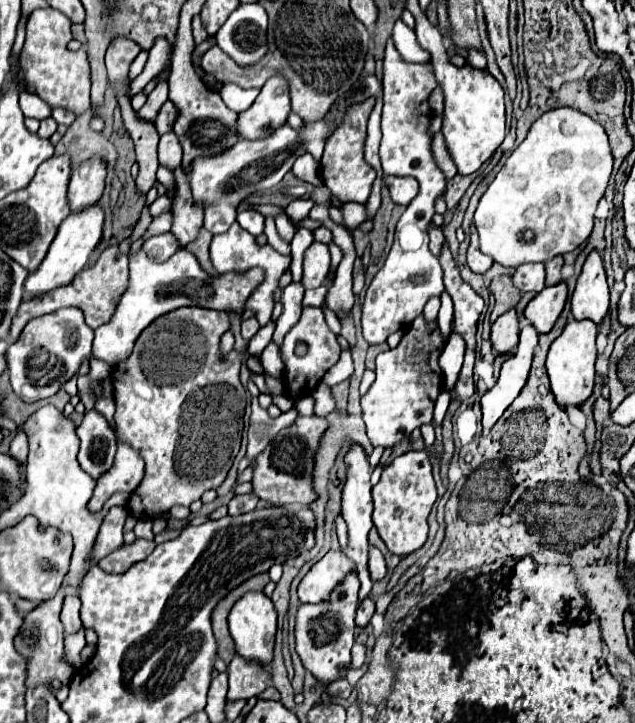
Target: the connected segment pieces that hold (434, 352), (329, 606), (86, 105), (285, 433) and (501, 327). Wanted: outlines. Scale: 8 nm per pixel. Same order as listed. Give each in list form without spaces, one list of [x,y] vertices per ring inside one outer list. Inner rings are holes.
[[[418,315],[412,321],[412,327],[404,333],[398,347],[376,357],[376,381],[362,397],[362,415],[368,439],[374,447],[394,445],[410,437],[416,427],[432,421],[432,409],[444,383],[444,373],[438,365],[444,345],[446,339],[442,337],[438,323],[426,321],[424,315]]]
[[[356,573],[348,575],[340,587],[332,593],[332,599],[328,603],[316,603],[316,605],[300,605],[296,615],[296,653],[302,659],[302,665],[316,677],[316,681],[324,687],[322,701],[332,701],[332,695],[328,693],[328,685],[336,679],[340,679],[340,669],[350,669],[350,649],[354,645],[354,617],[356,617],[356,605],[358,605],[358,589],[360,583],[356,579]]]
[[[52,7],[36,9],[30,15],[30,39],[26,39],[22,49],[22,65],[26,81],[36,87],[36,95],[40,99],[50,107],[64,107],[80,115],[90,109],[90,65],[84,49],[66,49],[70,39],[70,19],[66,15],[60,15],[60,11]]]
[[[316,415],[296,417],[296,421],[282,429],[266,449],[254,459],[254,475],[252,475],[252,493],[276,507],[284,507],[290,503],[310,505],[318,499],[312,479],[314,479],[314,457],[320,447],[320,439],[328,429],[328,421]]]
[[[512,309],[512,311],[506,311],[504,315],[500,315],[500,319],[494,321],[490,341],[492,341],[492,347],[498,353],[508,353],[518,345],[518,335],[520,335],[518,315]]]

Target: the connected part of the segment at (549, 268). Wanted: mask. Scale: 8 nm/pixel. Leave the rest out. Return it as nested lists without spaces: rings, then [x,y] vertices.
[[[556,255],[554,259],[550,259],[550,261],[544,265],[544,267],[546,267],[546,283],[548,283],[548,285],[556,285],[556,283],[562,281],[562,277],[560,277],[562,265],[564,265],[562,255]]]

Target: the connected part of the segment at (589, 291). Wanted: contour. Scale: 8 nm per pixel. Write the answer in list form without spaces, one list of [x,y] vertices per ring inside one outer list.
[[[592,251],[582,267],[582,275],[578,277],[574,295],[572,295],[572,315],[576,321],[590,319],[596,325],[602,323],[610,307],[606,273],[602,267],[602,259],[596,251]]]

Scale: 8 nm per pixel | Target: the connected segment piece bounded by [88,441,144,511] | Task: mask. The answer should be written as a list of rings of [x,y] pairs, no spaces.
[[[118,441],[117,447],[116,463],[114,463],[112,471],[104,473],[104,477],[98,479],[94,495],[88,503],[90,511],[100,511],[102,505],[106,503],[106,499],[110,495],[114,495],[116,491],[126,491],[126,493],[136,491],[136,487],[140,485],[140,481],[144,477],[142,457],[136,455],[136,451],[126,443]]]

